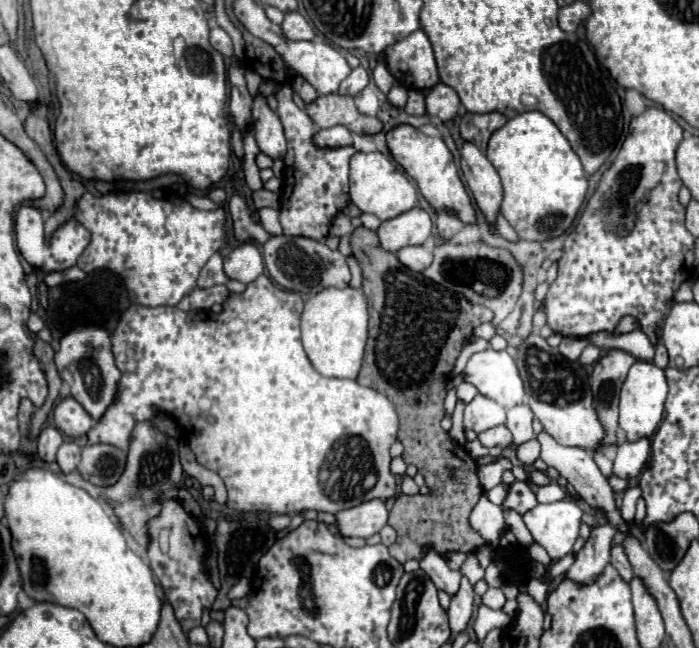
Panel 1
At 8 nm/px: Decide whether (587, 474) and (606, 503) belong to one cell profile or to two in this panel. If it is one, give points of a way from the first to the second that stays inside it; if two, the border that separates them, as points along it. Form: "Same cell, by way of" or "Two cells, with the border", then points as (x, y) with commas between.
Same cell, by way of (601, 486)

